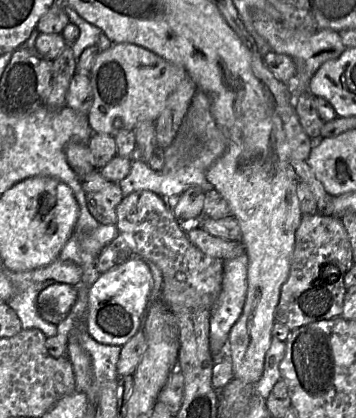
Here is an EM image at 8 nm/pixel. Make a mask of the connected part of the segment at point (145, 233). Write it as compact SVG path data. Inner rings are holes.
M138 190L124 196L117 207L117 227L120 232L130 233L135 241L135 254L154 262L162 272L162 300L170 310L171 305L190 309L205 307L211 309L222 290L224 260L209 256L198 249L188 238L184 225L172 213L172 202L149 190Z

